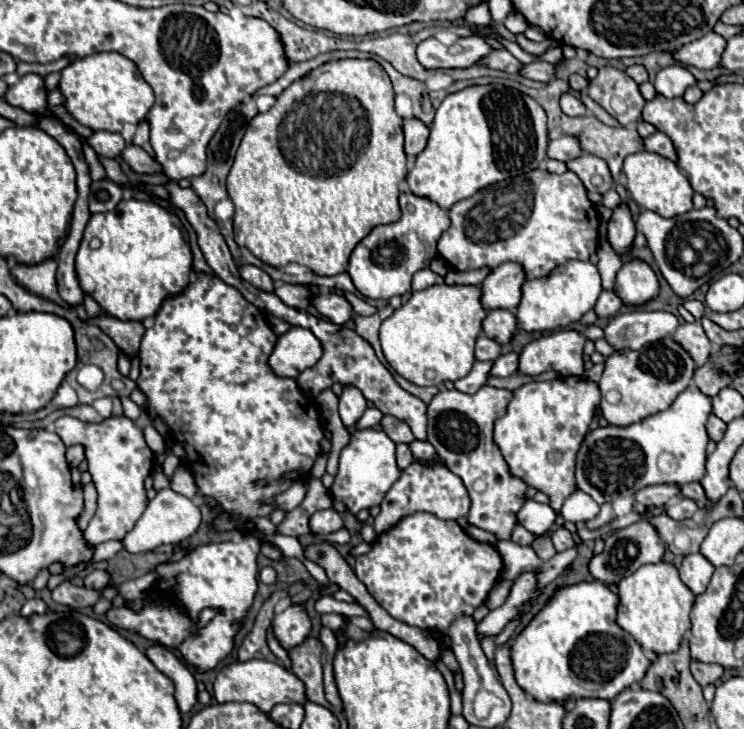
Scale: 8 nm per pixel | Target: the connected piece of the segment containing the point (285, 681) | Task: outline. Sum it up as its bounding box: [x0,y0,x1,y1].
[214,660,306,712]

